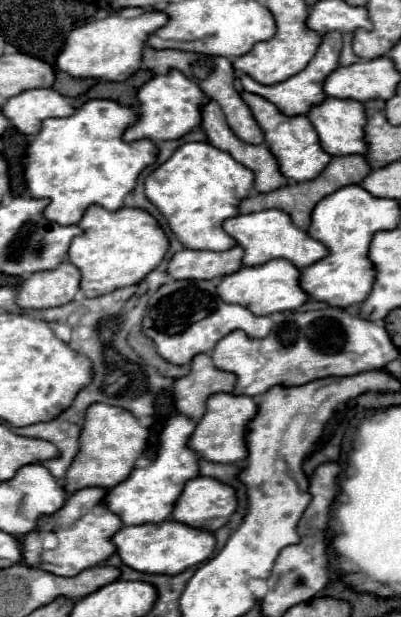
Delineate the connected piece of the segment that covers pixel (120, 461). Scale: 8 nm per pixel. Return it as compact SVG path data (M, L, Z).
M107 403L89 405L81 427L79 453L75 455L63 479L65 493L73 495L75 489L85 489L85 487L109 489L121 483L121 479L127 479L129 471L133 471L135 467L135 461L145 451L147 437L149 437L149 431L139 425L139 421L133 417L131 411L125 411L123 407L107 405Z

